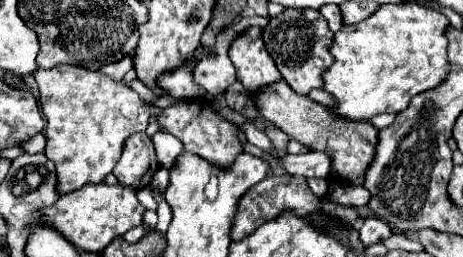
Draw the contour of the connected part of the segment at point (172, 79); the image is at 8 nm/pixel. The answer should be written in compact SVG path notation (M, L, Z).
M199 46L199 48L195 50L195 54L187 58L185 64L181 64L179 68L175 68L175 70L171 70L171 72L167 72L167 74L157 76L157 86L159 86L161 90L165 90L167 96L177 98L177 100L203 96L203 94L205 94L203 88L193 80L193 70L195 70L195 66L197 66L197 62L199 62L201 56L213 56L213 54L215 54L213 48L209 48L209 46Z

